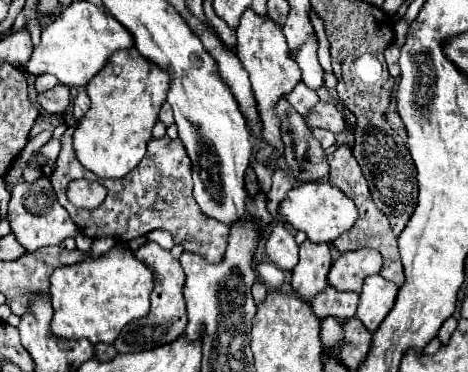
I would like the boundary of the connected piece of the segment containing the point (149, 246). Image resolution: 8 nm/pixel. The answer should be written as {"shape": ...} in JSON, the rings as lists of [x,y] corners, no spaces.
{"shape":[[[147,241],[143,247],[135,251],[135,257],[143,261],[155,275],[155,289],[151,293],[151,311],[145,315],[145,319],[139,319],[131,325],[127,325],[117,341],[113,343],[119,353],[129,353],[129,351],[147,351],[155,349],[167,343],[173,343],[179,335],[185,333],[187,325],[187,313],[185,313],[185,301],[183,301],[183,285],[185,285],[185,273],[181,263],[159,243]]]}

